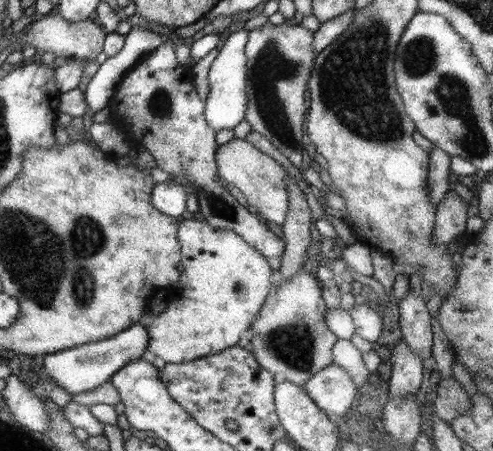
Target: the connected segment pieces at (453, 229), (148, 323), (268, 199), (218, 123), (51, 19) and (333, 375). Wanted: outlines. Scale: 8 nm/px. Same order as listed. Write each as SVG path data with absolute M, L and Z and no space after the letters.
M453 189L445 193L445 198L435 208L431 245L447 245L465 235L467 207Z
M185 219L178 223L176 235L181 253L181 260L179 260L179 263L183 268L183 271L180 273L179 281L175 282L175 286L173 286L173 288L175 288L175 294L169 292L169 302L163 312L159 312L157 316L147 316L147 314L143 314L138 320L139 323L147 329L146 349L149 350L151 354L157 356L157 358L161 358L161 360L167 364L189 362L203 356L217 354L217 352L221 352L221 350L225 350L225 348L236 345L237 340L241 338L241 334L250 328L253 319L258 314L259 309L263 304L263 301L265 301L265 297L273 290L275 283L272 279L272 272L269 269L268 263L264 260L265 258L261 256L261 253L257 252L254 248L251 248L251 246L249 246L240 236L237 236L237 234L230 230L225 230L224 228L213 228L205 221Z
M233 138L217 146L214 157L218 176L241 192L245 196L246 203L255 208L258 216L273 224L282 225L289 202L283 182L285 171L282 166L264 152L259 152L245 139Z
M237 30L221 46L221 50L213 63L209 66L207 77L207 94L204 98L204 120L213 128L213 131L232 130L239 122L244 120L247 106L245 98L245 64L244 47L248 42L248 32Z
M58 13L37 17L22 32L13 35L10 43L11 46L19 46L20 49L29 46L35 49L36 55L48 52L56 57L69 60L86 60L86 62L93 62L95 57L103 51L106 34L95 24L95 21L83 20L82 22L73 22L70 24Z
M333 362L308 378L302 387L317 408L335 416L347 412L356 393L351 376Z

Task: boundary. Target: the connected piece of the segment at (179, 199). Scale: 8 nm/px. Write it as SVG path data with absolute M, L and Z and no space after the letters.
M174 177L178 183L173 183L167 179L162 183L155 183L151 188L151 205L156 211L159 211L174 219L181 217L185 212L186 196L185 187L181 179Z

